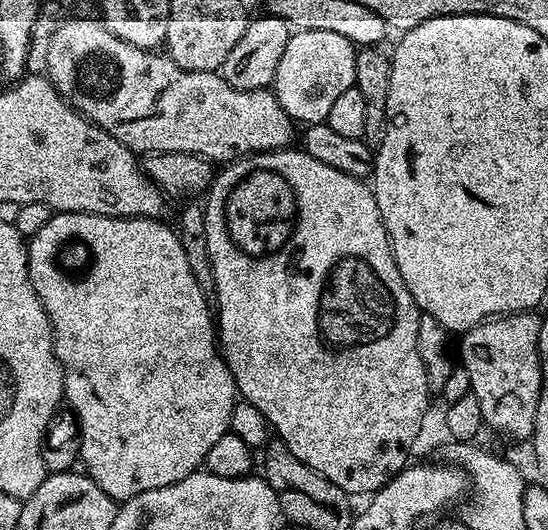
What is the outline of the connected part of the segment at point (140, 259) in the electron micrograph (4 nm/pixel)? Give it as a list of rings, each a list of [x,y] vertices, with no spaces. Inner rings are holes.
[[[53,212],[52,217],[46,223],[46,227],[42,227],[42,231],[38,231],[27,242],[28,270],[30,271],[32,286],[42,303],[42,307],[46,311],[48,322],[52,328],[52,350],[56,352],[56,358],[59,359],[60,366],[64,372],[64,396],[72,412],[76,414],[76,421],[80,425],[80,461],[88,476],[94,479],[94,483],[98,483],[98,487],[102,487],[102,491],[106,491],[106,495],[110,495],[118,503],[129,501],[134,495],[142,495],[142,491],[154,491],[158,487],[170,487],[174,483],[186,479],[190,474],[197,472],[204,465],[204,460],[210,452],[210,447],[214,446],[214,443],[217,443],[224,433],[229,432],[232,424],[232,412],[238,400],[236,380],[230,375],[228,366],[225,365],[223,356],[218,348],[218,329],[214,324],[213,310],[210,308],[207,299],[205,299],[201,288],[198,287],[198,282],[194,279],[193,272],[190,271],[189,261],[186,260],[186,254],[183,251],[183,245],[180,242],[177,230],[173,226],[171,229],[170,226],[164,224],[168,223],[154,217],[107,217],[101,213]]]

